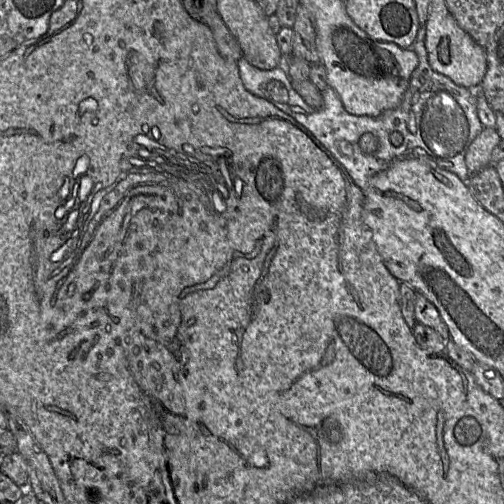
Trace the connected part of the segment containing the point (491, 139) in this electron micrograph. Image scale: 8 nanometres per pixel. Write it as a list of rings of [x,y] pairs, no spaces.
[[[483,127],[469,145],[465,155],[465,163],[470,173],[477,173],[492,164],[491,153],[500,140],[496,128]]]

